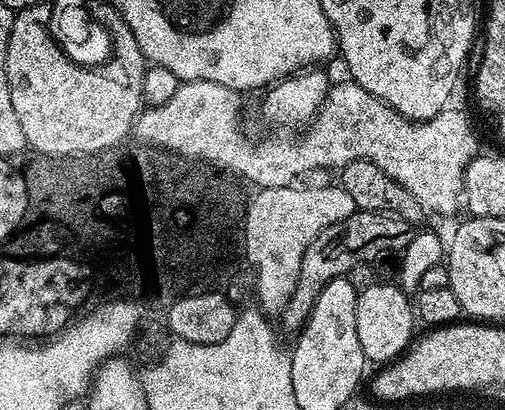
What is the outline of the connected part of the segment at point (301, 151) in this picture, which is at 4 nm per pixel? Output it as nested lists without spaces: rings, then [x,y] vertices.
[[[184,80],[173,93],[173,98],[161,106],[147,106],[135,117],[133,136],[140,144],[153,148],[164,148],[167,152],[178,155],[181,152],[191,152],[191,156],[211,156],[211,160],[223,160],[223,164],[231,164],[231,168],[240,168],[245,176],[244,181],[255,183],[256,189],[285,188],[296,183],[298,176],[306,172],[315,172],[318,168],[335,168],[341,170],[349,162],[368,160],[373,162],[389,178],[396,180],[417,202],[422,204],[428,213],[436,212],[439,216],[451,216],[464,203],[463,179],[467,173],[469,162],[474,160],[480,151],[475,141],[475,132],[463,112],[458,112],[454,106],[448,106],[428,120],[410,120],[397,110],[390,108],[381,98],[369,94],[354,82],[346,82],[328,87],[323,105],[315,115],[315,119],[306,125],[303,137],[295,140],[263,140],[260,144],[250,144],[239,129],[240,93],[229,86],[221,86],[217,82],[197,82]]]

